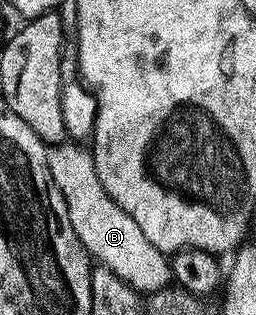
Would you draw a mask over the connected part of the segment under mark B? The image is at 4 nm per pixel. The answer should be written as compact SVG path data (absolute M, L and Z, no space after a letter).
M53 144L47 150L47 168L67 204L71 224L85 249L100 265L111 268L138 292L163 290L171 282L171 262L139 232L139 224L107 196L97 175L93 155L81 144Z

